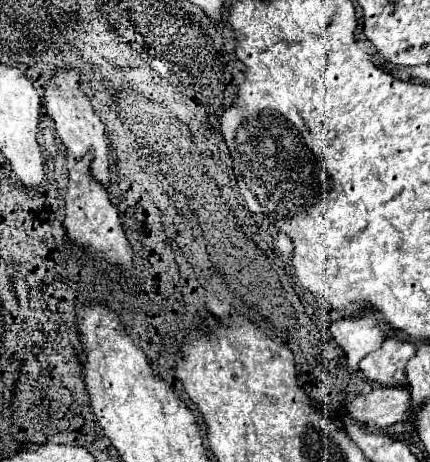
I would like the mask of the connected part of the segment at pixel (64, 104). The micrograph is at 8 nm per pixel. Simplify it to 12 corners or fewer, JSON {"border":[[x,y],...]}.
{"border":[[56,70],[46,114],[70,158],[94,150],[90,172],[110,172],[106,126],[82,76]]}

